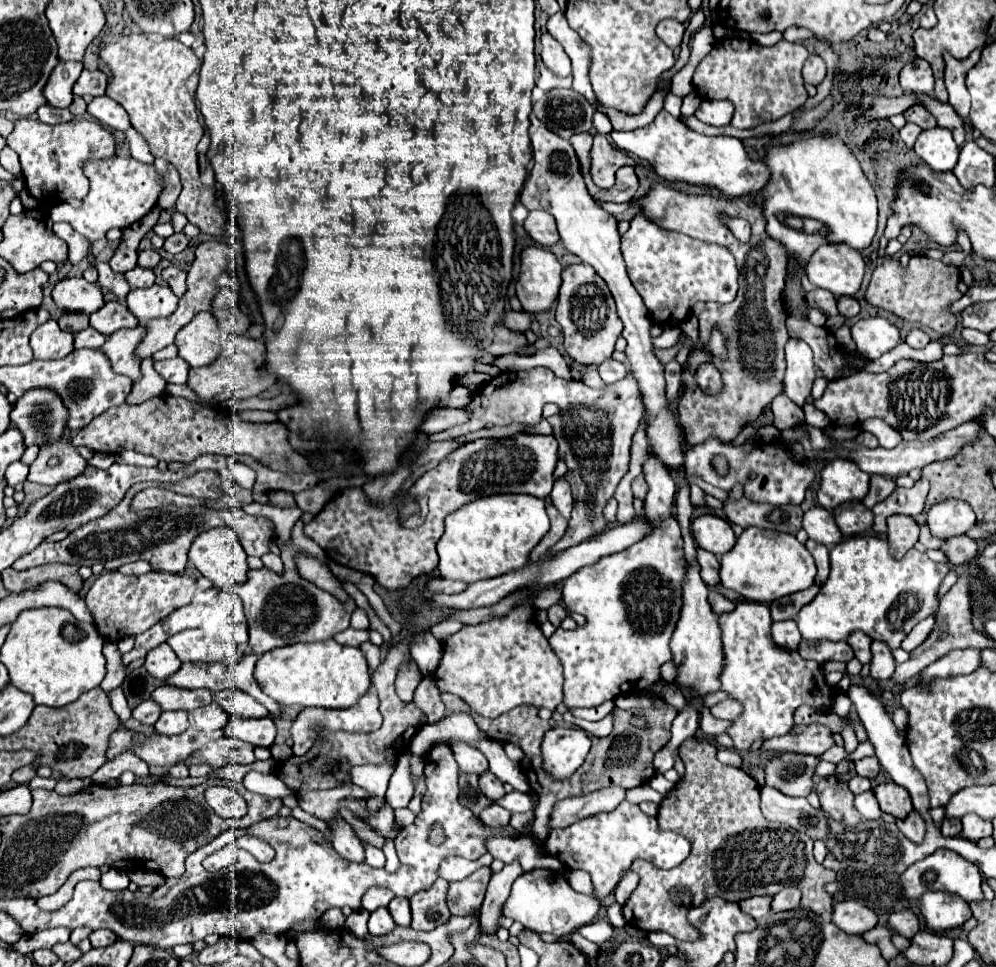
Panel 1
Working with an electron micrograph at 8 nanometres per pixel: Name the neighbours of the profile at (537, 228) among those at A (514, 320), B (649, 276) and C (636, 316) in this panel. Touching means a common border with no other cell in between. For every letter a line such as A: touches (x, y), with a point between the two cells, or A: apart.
A: apart
B: apart
C: touches (554, 220)

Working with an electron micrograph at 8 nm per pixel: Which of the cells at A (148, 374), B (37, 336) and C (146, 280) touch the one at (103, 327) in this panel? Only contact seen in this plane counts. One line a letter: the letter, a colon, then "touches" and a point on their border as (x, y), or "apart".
A: apart
B: apart
C: apart

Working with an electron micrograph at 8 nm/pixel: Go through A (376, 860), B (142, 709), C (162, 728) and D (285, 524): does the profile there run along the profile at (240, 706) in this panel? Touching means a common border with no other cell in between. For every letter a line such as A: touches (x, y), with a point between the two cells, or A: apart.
A: apart
B: apart
C: apart
D: apart

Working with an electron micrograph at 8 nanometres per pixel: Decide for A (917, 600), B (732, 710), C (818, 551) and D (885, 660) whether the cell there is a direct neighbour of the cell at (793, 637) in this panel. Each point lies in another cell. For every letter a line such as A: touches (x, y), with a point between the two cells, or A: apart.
A: touches (798, 628)
B: apart
C: apart
D: apart

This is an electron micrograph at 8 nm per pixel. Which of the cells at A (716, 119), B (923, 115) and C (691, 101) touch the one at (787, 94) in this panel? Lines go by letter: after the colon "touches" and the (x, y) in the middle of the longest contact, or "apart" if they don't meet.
A: touches (724, 99)
B: apart
C: touches (697, 93)

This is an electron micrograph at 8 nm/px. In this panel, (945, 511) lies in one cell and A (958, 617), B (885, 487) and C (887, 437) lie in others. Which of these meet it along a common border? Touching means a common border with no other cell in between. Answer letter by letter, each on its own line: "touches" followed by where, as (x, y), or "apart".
A: apart
B: apart
C: apart

